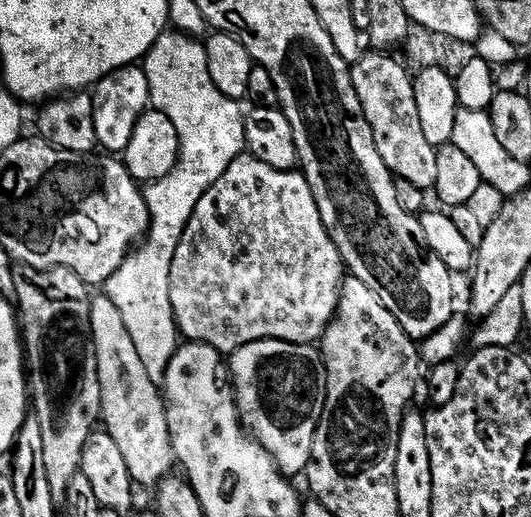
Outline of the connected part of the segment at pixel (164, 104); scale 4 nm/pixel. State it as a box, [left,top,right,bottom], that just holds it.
[105,29,245,384]

